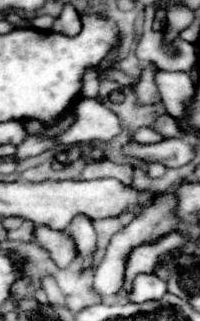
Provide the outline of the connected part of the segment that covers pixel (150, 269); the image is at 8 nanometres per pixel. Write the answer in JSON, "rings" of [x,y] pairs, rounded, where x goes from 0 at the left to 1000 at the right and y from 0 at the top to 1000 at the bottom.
{"rings":[[[840,726],[830,738],[800,738],[770,763],[710,763],[650,788],[650,826],[630,832],[630,888],[650,882],[650,863],[690,850],[770,850],[770,832],[790,813],[810,813],[820,794],[890,776],[920,757],[920,738],[900,726]]]}

